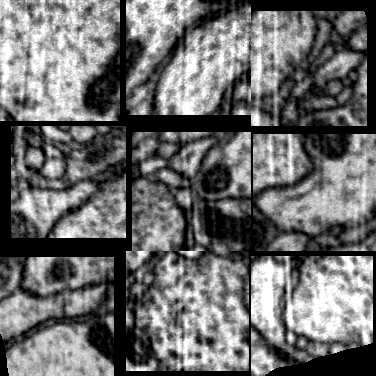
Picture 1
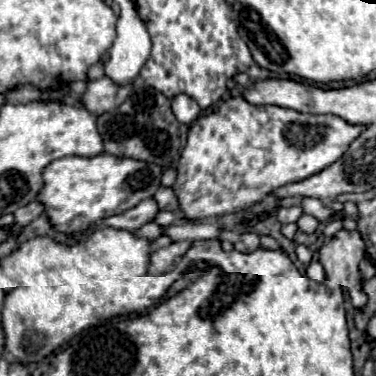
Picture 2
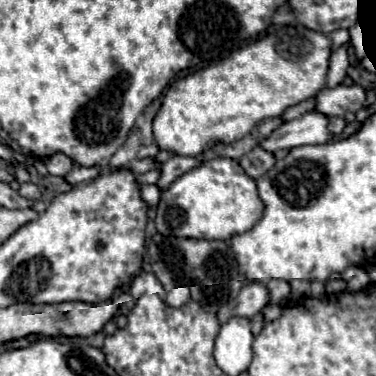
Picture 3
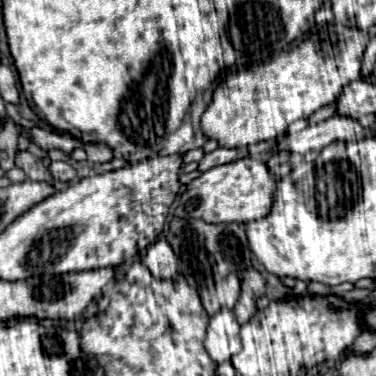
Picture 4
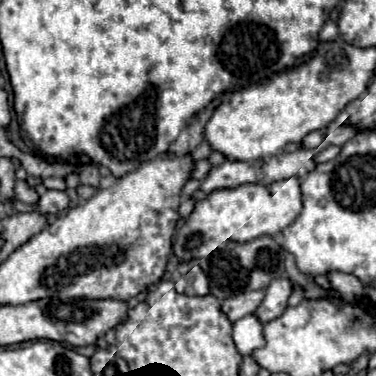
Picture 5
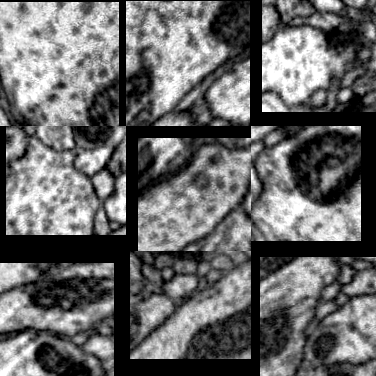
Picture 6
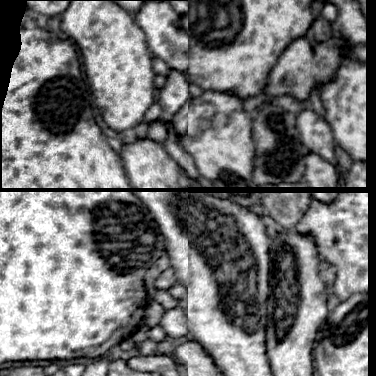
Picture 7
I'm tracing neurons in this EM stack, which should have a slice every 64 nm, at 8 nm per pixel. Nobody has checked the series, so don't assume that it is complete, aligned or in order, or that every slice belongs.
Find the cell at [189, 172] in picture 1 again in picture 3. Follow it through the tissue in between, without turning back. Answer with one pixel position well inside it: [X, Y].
[177, 166]

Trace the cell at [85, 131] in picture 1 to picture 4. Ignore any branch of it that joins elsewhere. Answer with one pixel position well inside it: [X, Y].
[100, 153]

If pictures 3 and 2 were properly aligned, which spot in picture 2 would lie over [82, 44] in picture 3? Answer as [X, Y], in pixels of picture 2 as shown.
[243, 349]

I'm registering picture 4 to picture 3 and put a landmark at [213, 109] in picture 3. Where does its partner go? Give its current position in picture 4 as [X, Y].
[257, 106]

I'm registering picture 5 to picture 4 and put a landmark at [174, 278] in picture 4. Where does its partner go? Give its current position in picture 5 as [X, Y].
[201, 292]

